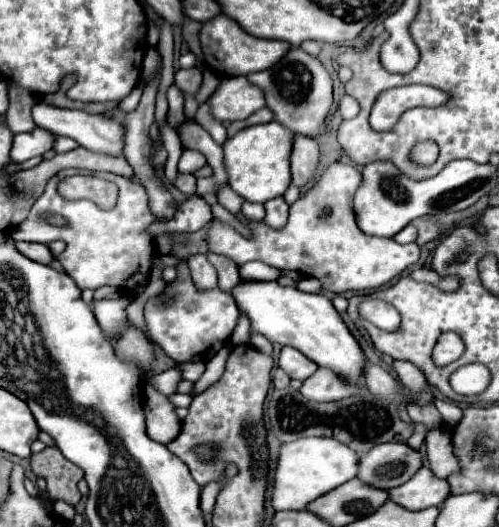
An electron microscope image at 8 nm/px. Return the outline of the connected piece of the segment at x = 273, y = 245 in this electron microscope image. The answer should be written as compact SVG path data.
M340 160L328 164L318 182L302 194L292 206L288 224L280 230L270 228L264 220L248 220L242 212L234 214L250 232L252 238L244 238L236 228L222 220L212 220L206 236L208 252L232 258L238 266L260 260L280 270L296 270L304 276L318 278L324 292L374 292L394 278L398 278L408 266L420 258L418 244L398 244L392 238L378 238L364 234L356 226L352 196L360 186L362 174L356 166Z

